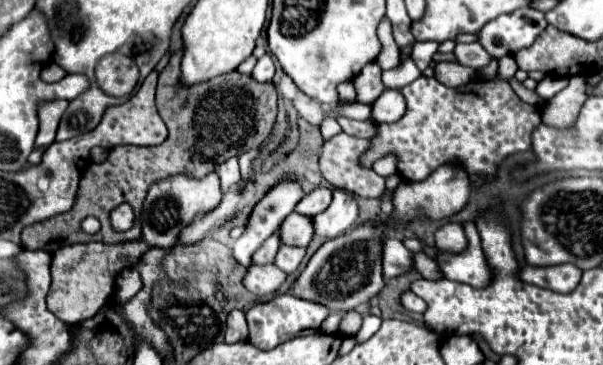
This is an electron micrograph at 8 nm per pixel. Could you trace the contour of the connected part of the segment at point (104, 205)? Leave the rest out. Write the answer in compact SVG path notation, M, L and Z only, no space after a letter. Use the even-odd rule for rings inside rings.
M176 51L170 57L170 63L160 73L156 91L158 113L164 123L168 123L168 139L162 145L154 147L118 145L110 149L104 163L94 163L84 173L72 211L34 223L22 231L24 249L44 249L48 253L54 253L60 243L124 243L138 239L142 201L152 183L176 173L188 173L200 179L206 173L214 171L218 165L222 165L226 159L240 157L246 151L256 151L260 143L270 135L276 121L276 89L272 81L258 83L252 79L252 75L230 71L228 75L214 77L206 83L184 85L180 81L180 61L182 51ZM120 203L128 203L136 215L132 229L124 233L114 231L110 225L110 211L116 209ZM90 215L102 223L100 231L94 235L88 235L80 229L84 217Z

